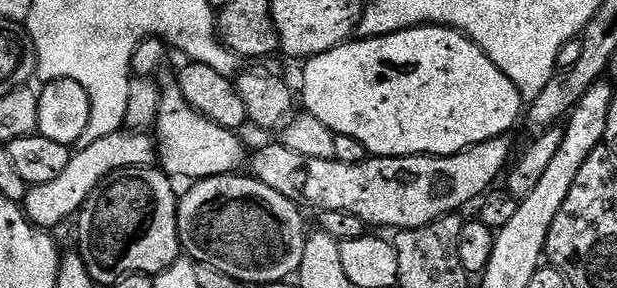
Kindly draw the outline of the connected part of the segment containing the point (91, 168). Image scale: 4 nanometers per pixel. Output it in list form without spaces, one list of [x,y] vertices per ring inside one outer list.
[[[124,129],[113,133],[109,137],[101,137],[101,141],[93,141],[93,145],[85,145],[79,147],[72,154],[69,165],[65,165],[65,170],[54,181],[49,181],[45,185],[37,185],[36,187],[28,186],[27,196],[22,201],[22,208],[27,212],[27,218],[35,224],[36,227],[44,229],[52,229],[51,227],[59,227],[66,219],[74,220],[79,214],[79,210],[83,208],[83,202],[86,201],[93,193],[93,189],[97,189],[97,185],[103,182],[105,177],[109,177],[115,171],[121,169],[133,169],[134,167],[155,167],[157,163],[157,148],[154,138],[150,134],[142,131],[133,131]]]

